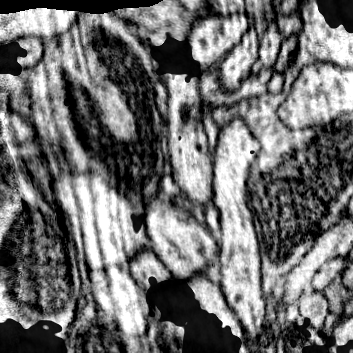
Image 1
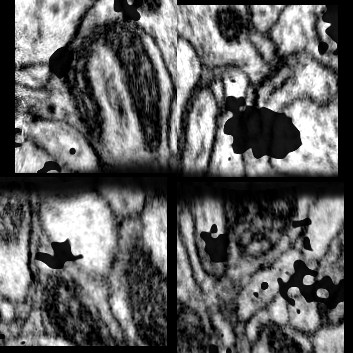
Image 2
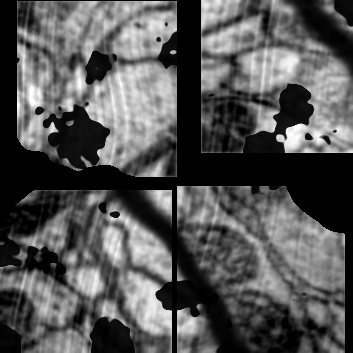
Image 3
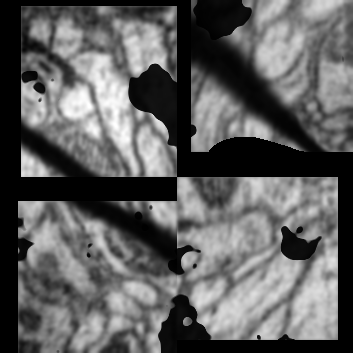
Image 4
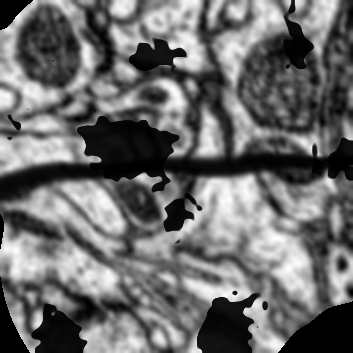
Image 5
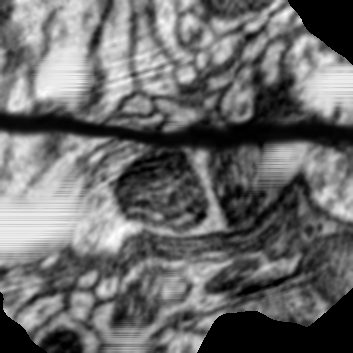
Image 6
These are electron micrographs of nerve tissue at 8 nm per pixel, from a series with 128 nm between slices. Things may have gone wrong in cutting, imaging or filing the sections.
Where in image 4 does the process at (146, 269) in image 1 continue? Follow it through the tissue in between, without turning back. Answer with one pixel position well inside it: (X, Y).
(273, 1)

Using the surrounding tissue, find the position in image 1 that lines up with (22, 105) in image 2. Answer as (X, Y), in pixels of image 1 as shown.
(5, 95)

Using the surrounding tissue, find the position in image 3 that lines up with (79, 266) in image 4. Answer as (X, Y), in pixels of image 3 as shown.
(321, 289)

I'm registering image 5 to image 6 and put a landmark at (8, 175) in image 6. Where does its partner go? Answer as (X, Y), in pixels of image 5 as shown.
(206, 281)

